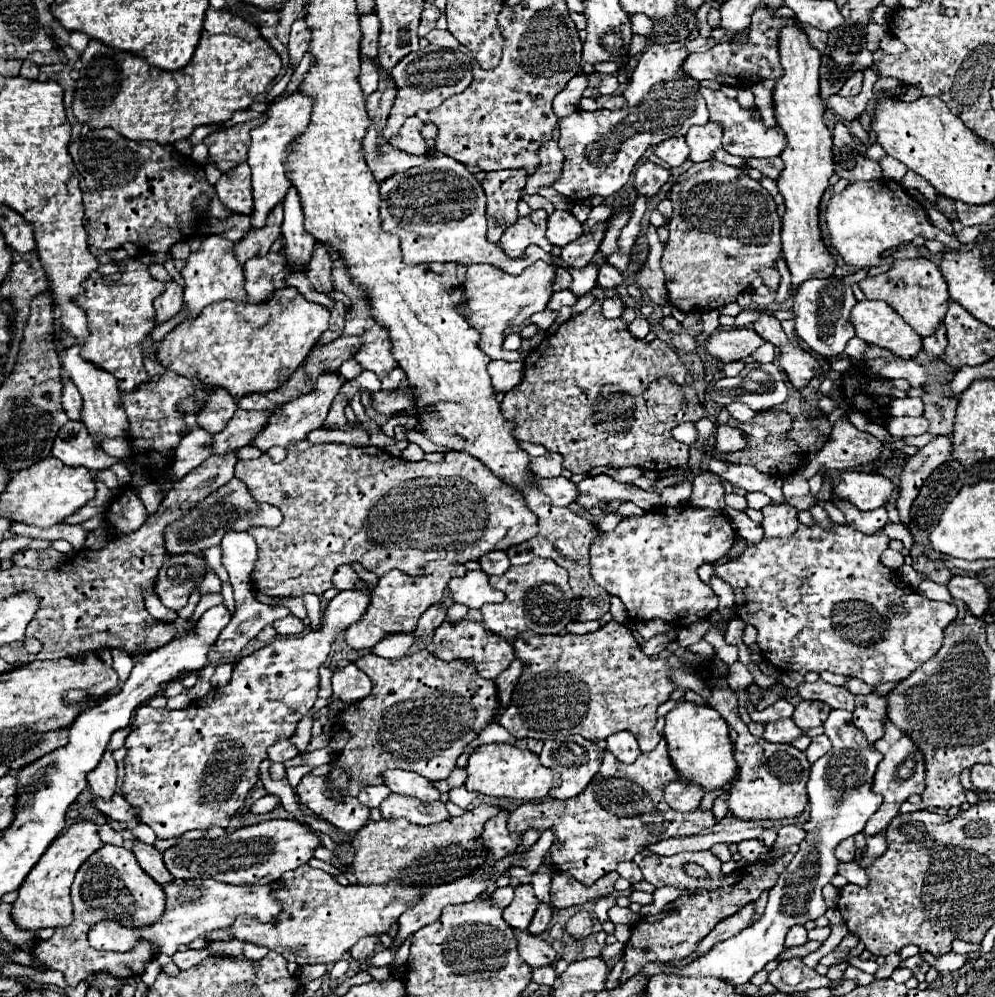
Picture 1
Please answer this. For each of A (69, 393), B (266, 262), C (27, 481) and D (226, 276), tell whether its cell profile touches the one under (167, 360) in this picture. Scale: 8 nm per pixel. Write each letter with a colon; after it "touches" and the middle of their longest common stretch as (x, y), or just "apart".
A: apart
B: touches (261, 301)
C: apart
D: touches (213, 304)

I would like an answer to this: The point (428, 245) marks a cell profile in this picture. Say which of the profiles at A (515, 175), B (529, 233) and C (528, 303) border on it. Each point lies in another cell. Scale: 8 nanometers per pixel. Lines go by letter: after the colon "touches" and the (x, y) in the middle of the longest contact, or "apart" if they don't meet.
A: touches (485, 215)
B: touches (523, 252)
C: touches (509, 272)

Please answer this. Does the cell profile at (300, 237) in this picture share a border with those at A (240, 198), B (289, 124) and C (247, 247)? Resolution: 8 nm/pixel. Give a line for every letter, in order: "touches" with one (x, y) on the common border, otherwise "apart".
A: apart
B: touches (285, 194)
C: touches (283, 217)

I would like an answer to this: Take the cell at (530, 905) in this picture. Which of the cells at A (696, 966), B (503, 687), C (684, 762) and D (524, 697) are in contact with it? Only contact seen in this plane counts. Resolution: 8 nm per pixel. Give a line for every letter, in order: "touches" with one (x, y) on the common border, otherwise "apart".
A: apart
B: apart
C: apart
D: apart

